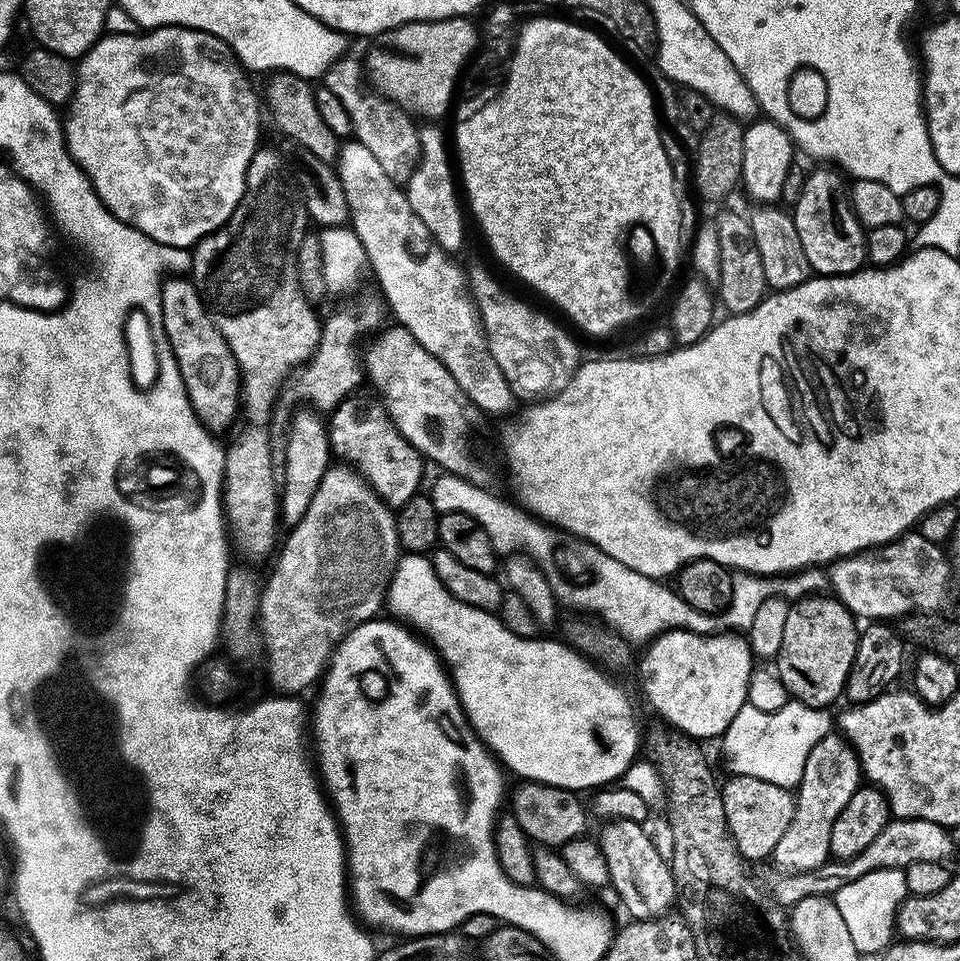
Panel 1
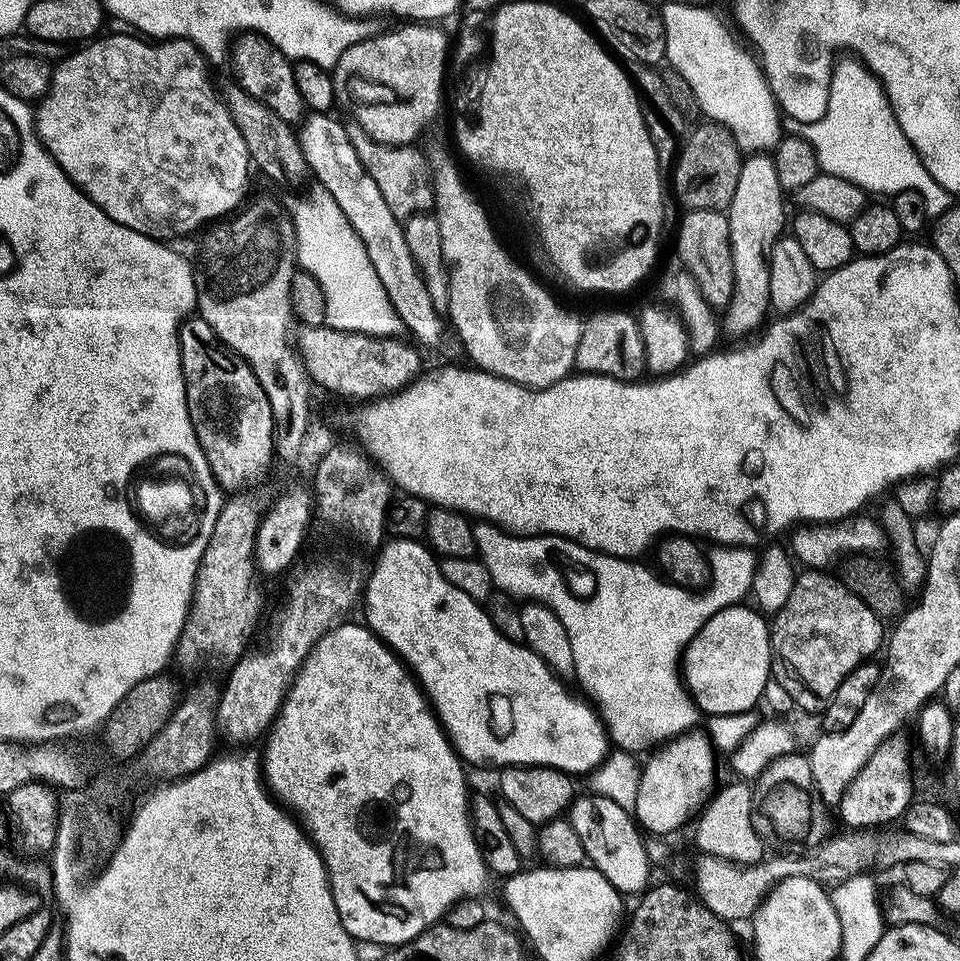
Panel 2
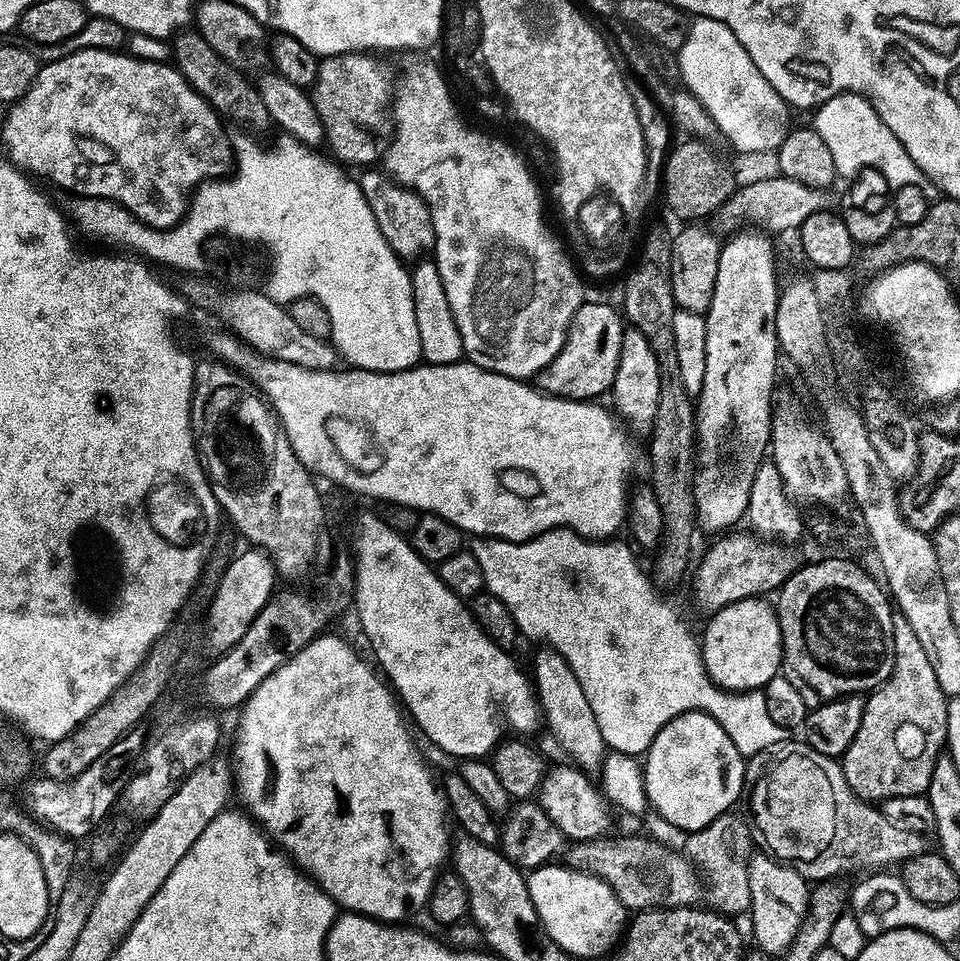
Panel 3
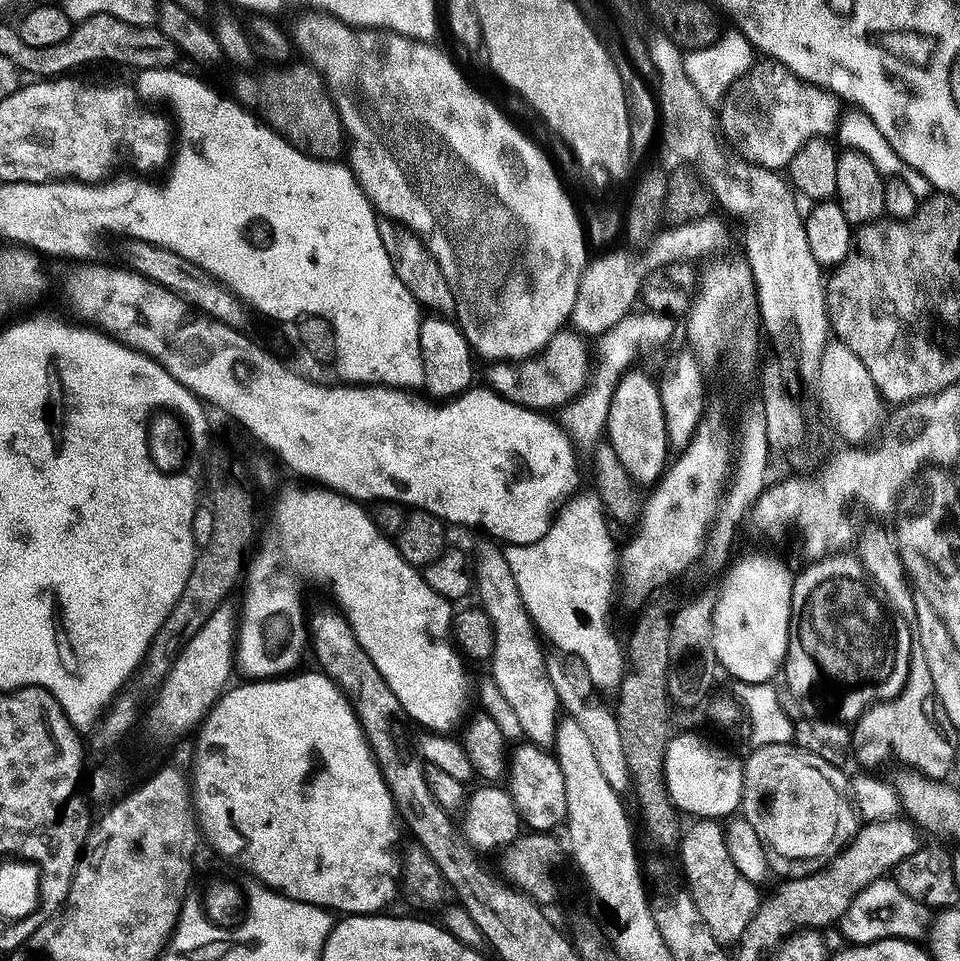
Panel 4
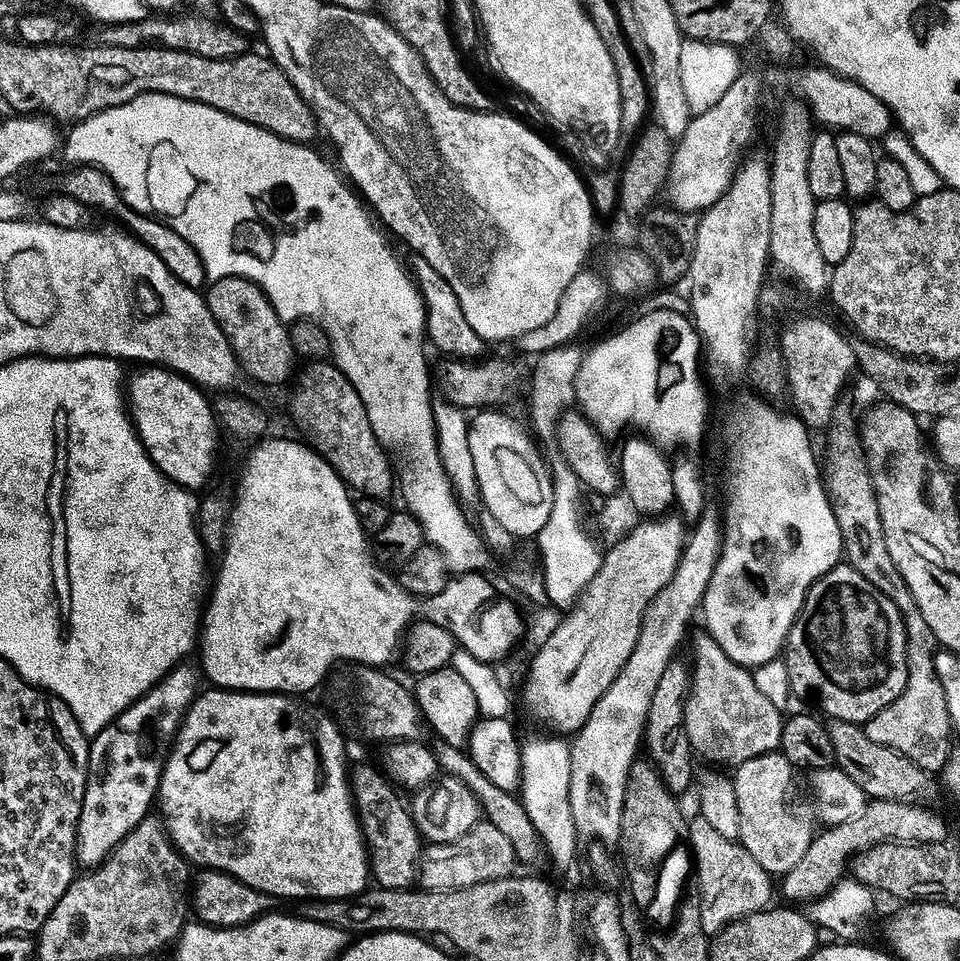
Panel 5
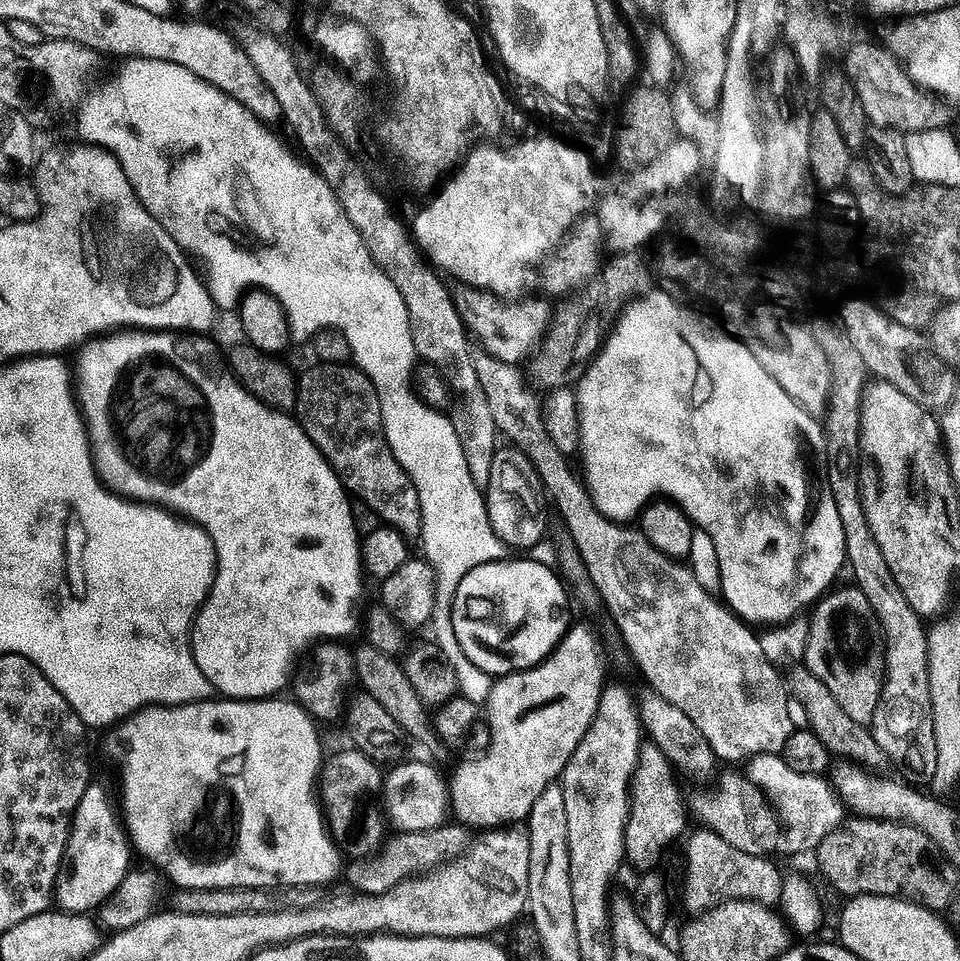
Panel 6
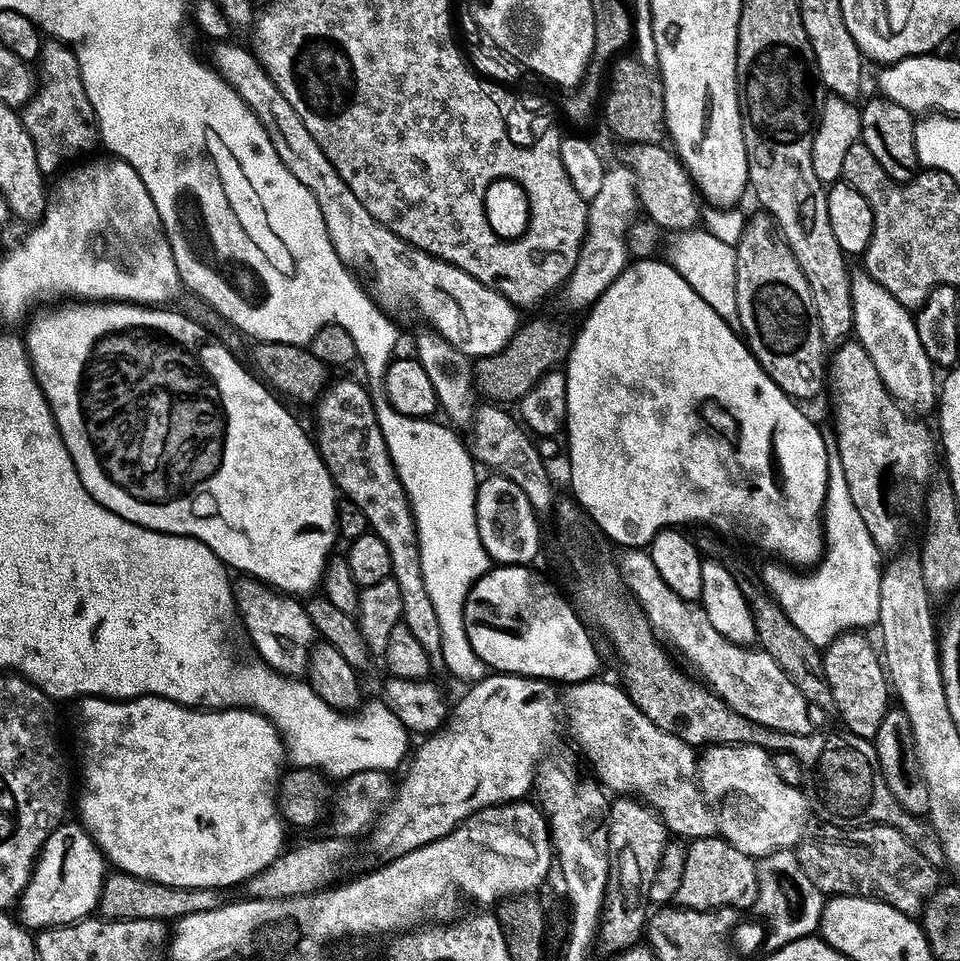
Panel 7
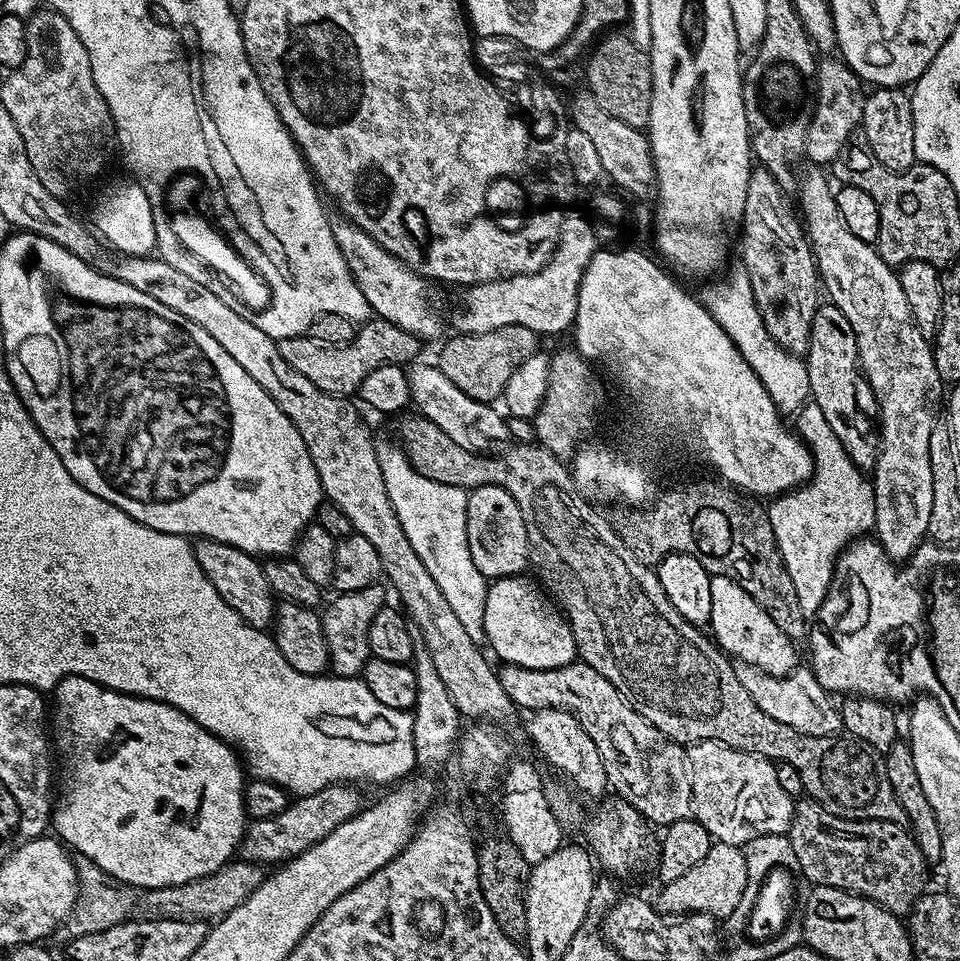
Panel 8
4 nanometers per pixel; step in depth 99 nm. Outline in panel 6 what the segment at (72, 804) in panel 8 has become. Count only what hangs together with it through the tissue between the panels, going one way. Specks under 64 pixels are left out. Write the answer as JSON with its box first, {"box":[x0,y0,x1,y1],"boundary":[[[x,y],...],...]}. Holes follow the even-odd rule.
{"box":[107,698,342,889],"boundary":[[[213,698],[210,700],[199,700],[196,704],[177,704],[175,706],[149,706],[140,709],[135,716],[130,716],[126,720],[121,720],[107,733],[108,748],[112,751],[114,759],[120,763],[120,772],[124,775],[124,808],[122,804],[122,823],[128,833],[128,839],[135,851],[145,856],[147,863],[153,869],[159,870],[165,877],[168,876],[177,884],[177,889],[217,889],[232,887],[274,887],[274,886],[310,886],[321,887],[329,886],[336,879],[341,879],[342,864],[340,868],[340,852],[337,841],[332,838],[328,831],[328,826],[324,818],[324,809],[320,806],[320,798],[318,795],[318,785],[320,782],[320,769],[324,767],[326,759],[326,751],[324,752],[324,744],[320,741],[320,732],[317,721],[309,716],[308,711],[302,705],[293,702],[291,699],[280,700],[284,698],[269,698],[266,700],[229,700],[227,698]]]}

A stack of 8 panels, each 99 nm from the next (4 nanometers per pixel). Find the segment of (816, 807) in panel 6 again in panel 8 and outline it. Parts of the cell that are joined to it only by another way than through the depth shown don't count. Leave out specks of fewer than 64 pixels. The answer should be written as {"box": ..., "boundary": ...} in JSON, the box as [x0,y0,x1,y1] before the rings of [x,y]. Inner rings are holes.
{"box":[687,740,797,849],"boundary":[[[705,740],[687,749],[688,771],[692,773],[692,811],[694,819],[708,831],[713,841],[743,849],[754,838],[787,836],[796,813],[797,801],[778,783],[776,765],[771,760],[739,752],[725,744]]]}

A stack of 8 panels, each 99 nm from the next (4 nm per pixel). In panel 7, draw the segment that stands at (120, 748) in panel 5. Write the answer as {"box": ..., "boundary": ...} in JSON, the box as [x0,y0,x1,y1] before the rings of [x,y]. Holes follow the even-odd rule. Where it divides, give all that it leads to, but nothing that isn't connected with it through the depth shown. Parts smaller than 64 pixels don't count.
{"box":[19,822,110,930],"boundary":[[[79,822],[61,824],[41,850],[32,880],[20,897],[19,923],[29,930],[43,930],[89,919],[100,907],[104,881],[109,872],[110,865],[104,853],[92,841],[92,835],[84,825]]]}

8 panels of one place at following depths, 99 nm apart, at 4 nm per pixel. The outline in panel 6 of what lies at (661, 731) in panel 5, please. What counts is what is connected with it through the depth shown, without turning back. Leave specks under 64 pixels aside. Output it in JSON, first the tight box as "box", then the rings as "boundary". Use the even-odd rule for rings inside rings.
{"box":[624,743,690,874],"boundary":[[[641,743],[640,761],[632,775],[628,825],[624,831],[627,863],[632,863],[640,874],[651,873],[657,867],[655,864],[663,858],[664,848],[670,847],[680,835],[683,837],[689,831],[690,808],[686,803],[686,796],[684,800],[684,792],[680,789],[676,776],[678,777],[677,769],[656,744]]]}

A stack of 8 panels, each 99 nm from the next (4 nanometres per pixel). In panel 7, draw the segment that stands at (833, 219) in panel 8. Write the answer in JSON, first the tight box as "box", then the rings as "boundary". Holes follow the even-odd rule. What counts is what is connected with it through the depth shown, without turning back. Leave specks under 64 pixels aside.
{"box":[850,270,938,412],"boundary":[[[860,270],[858,274],[853,275],[852,279],[852,311],[850,313],[850,324],[856,327],[855,339],[867,350],[874,366],[878,366],[878,374],[882,378],[887,395],[892,396],[895,400],[900,401],[901,405],[909,409],[917,408],[920,412],[928,412],[937,407],[938,404],[938,378],[936,382],[937,369],[933,362],[926,354],[926,349],[922,346],[922,341],[918,336],[918,326],[916,317],[909,309],[894,298],[874,278],[870,278],[867,272]]]}

